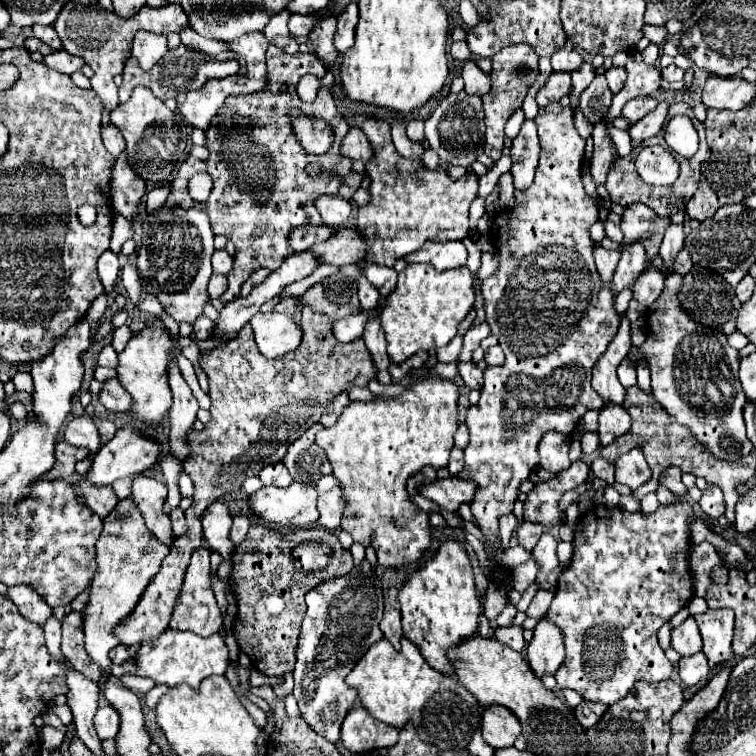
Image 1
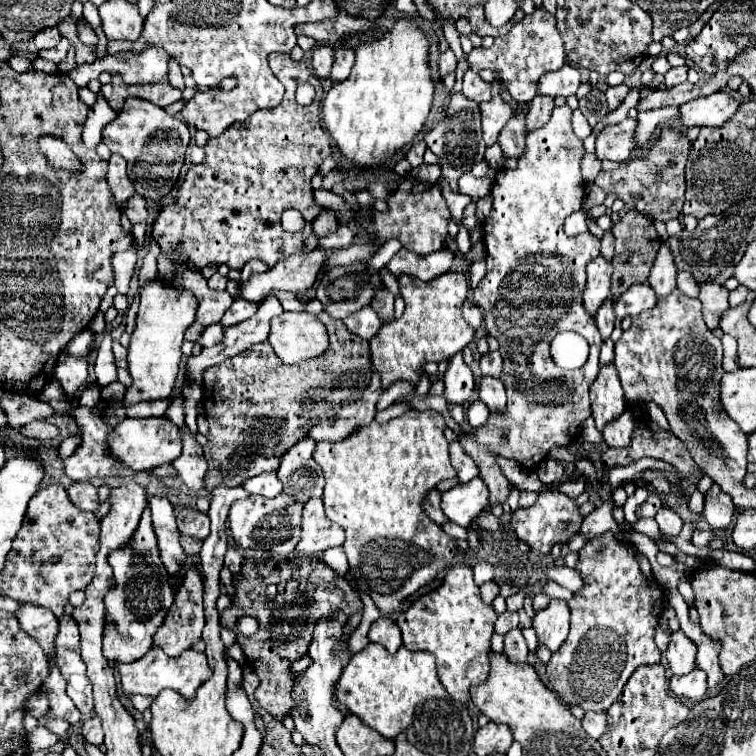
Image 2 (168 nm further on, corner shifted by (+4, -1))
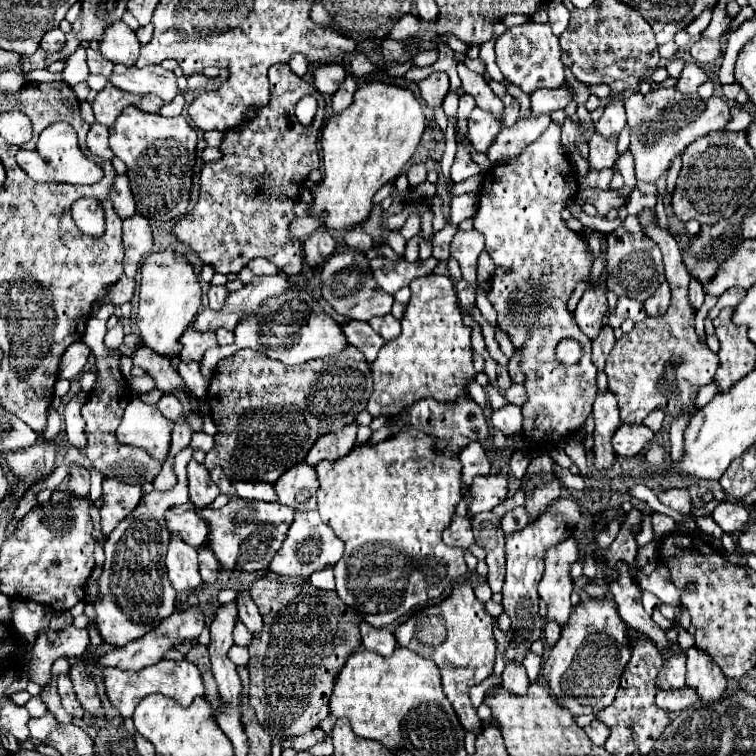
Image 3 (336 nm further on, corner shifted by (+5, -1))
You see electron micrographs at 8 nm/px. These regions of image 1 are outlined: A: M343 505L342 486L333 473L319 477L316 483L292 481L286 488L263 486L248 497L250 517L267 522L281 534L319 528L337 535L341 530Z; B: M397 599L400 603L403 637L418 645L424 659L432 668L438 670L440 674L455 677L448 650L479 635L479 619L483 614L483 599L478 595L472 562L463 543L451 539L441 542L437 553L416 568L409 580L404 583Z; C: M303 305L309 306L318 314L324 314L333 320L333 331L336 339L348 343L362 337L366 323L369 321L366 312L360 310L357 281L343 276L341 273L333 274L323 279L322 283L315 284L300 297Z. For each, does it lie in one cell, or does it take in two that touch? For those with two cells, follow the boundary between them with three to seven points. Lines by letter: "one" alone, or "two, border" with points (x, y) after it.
A: two, border (315, 483), (318, 513), (317, 527)
B: one
C: two, border (360, 310), (355, 314), (333, 321)

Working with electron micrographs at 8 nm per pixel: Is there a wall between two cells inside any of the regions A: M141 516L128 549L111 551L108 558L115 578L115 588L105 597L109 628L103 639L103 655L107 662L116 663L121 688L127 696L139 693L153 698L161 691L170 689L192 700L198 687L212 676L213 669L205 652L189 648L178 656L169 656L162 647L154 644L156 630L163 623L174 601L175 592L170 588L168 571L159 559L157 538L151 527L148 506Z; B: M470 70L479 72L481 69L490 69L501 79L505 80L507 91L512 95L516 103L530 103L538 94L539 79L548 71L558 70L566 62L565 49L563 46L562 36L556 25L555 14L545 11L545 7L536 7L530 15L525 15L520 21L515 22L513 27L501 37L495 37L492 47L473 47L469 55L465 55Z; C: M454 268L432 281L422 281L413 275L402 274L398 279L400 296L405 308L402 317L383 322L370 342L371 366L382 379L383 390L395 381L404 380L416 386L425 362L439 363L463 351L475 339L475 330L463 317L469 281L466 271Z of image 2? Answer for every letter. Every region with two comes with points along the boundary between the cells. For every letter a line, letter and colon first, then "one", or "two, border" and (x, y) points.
A: two, border (153, 643), (139, 658), (130, 662), (115, 662)
B: one
C: one

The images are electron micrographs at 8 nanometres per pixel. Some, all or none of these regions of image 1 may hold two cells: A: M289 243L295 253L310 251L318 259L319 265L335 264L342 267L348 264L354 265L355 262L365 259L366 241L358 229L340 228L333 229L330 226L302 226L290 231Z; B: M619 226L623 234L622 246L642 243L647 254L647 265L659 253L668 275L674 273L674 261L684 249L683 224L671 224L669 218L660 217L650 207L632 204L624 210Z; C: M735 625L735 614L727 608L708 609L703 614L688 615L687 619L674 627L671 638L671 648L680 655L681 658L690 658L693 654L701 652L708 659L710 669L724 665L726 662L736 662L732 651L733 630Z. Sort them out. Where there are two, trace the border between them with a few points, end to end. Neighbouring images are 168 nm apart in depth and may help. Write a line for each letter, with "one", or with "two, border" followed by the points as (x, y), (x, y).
A: two, border (335, 229), (330, 237), (322, 242), (314, 243), (309, 250)
B: two, border (671, 225), (663, 233), (658, 246), (659, 252)
C: two, border (693, 617), (702, 641), (701, 651)

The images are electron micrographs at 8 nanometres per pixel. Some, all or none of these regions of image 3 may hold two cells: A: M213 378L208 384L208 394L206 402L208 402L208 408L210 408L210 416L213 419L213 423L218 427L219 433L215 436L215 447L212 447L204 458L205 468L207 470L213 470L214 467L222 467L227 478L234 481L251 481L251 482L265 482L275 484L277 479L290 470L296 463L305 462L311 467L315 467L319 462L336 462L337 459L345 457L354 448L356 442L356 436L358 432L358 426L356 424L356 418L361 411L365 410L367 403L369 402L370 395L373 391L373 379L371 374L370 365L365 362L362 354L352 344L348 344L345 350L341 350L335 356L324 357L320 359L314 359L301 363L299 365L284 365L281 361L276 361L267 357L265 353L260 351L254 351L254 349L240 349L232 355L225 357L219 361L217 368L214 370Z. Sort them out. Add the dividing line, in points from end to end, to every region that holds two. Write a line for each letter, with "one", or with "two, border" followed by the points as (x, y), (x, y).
A: two, border (355, 422), (351, 422), (337, 432), (323, 434), (306, 452), (304, 459)

